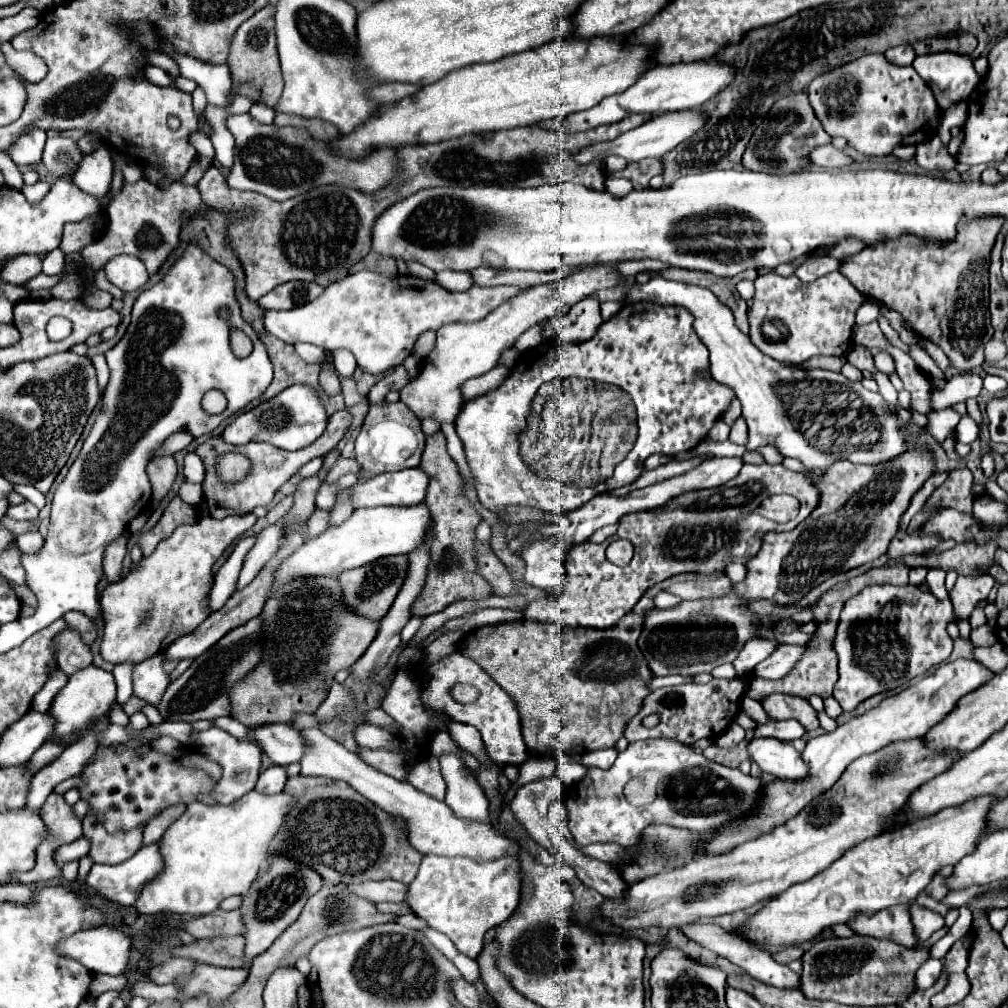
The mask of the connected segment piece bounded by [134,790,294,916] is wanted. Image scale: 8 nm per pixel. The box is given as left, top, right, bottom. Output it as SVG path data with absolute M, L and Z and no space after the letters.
M254 790L230 806L190 804L158 840L162 870L144 886L134 908L140 914L176 912L200 916L214 912L228 896L246 894L258 870L266 864L268 844L282 826L290 804L294 804L294 798L284 792L262 796Z

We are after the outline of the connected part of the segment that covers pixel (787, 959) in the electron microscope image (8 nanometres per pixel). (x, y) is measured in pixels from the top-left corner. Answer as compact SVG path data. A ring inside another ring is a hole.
M782 948L782 950L774 952L774 954L772 954L772 958L774 958L776 962L780 962L780 964L790 964L792 960L800 958L802 954L804 954L804 950L802 950L802 948Z

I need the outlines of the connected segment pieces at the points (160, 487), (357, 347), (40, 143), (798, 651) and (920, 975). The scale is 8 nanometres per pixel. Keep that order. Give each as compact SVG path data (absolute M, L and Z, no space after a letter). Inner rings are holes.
M172 456L154 458L148 464L146 472L148 472L150 484L152 484L152 498L154 498L154 502L160 502L176 478L176 462Z
M360 270L330 284L322 296L304 306L292 310L264 310L264 328L286 344L310 342L326 350L350 350L360 370L384 374L412 354L422 332L438 330L454 322L478 322L520 292L524 292L520 286L472 286L466 292L450 292L436 282L414 276L386 278L378 272Z
M34 130L34 132L26 132L22 134L12 146L10 146L10 158L22 166L34 166L40 162L42 158L42 150L44 150L44 142L46 142L46 132L44 130Z
M778 644L776 650L766 660L756 664L754 676L762 676L762 678L770 678L770 680L782 678L802 658L802 652L804 652L804 646Z
M928 958L928 960L916 970L916 974L914 974L914 986L916 986L916 990L926 990L926 988L930 988L930 986L938 980L940 972L942 972L942 962L936 960L936 958Z

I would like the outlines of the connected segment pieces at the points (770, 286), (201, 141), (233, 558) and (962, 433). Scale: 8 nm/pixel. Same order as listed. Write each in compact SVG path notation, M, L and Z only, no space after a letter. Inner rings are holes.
M828 272L814 282L802 282L796 276L782 278L778 274L766 274L756 278L756 296L748 302L750 338L758 350L766 356L800 364L816 354L844 356L850 348L850 328L854 326L856 310L864 304L864 296L842 276L840 272ZM766 322L778 322L778 338L764 334Z
M196 130L196 136L194 136L194 138L190 138L190 144L196 148L196 152L198 152L198 154L208 156L208 158L214 158L214 148L212 148L212 144L210 144L210 140L206 138L206 134L204 134L204 132Z
M248 536L248 538L242 538L232 554L228 556L228 560L222 564L222 568L218 570L216 578L214 578L214 588L210 592L210 610L218 610L222 608L222 604L230 598L230 594L236 590L236 582L238 582L238 574L242 570L242 562L248 554L248 550L252 548L254 544L254 538Z
M966 412L966 414L962 414L960 424L956 426L956 440L958 440L958 442L964 442L964 444L970 444L974 438L978 438L978 424L976 424L976 420Z

